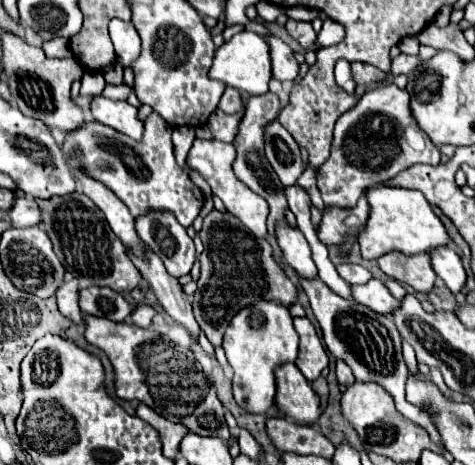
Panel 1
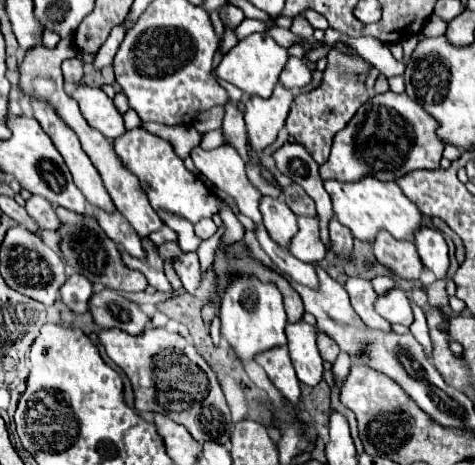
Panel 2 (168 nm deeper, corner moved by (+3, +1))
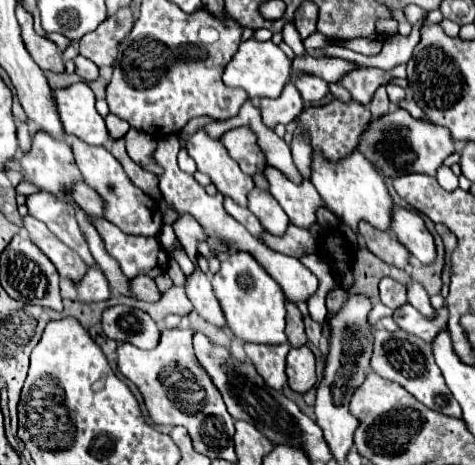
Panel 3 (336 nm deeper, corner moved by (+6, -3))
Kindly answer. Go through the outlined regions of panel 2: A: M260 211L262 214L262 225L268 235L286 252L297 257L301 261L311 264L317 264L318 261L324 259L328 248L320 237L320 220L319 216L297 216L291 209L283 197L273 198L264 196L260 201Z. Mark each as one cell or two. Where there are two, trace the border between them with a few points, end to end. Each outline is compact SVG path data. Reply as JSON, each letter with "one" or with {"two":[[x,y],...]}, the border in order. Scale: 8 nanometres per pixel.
{"A":{"two":[[298,216],[296,218],[298,230],[291,240],[290,251]]}}

